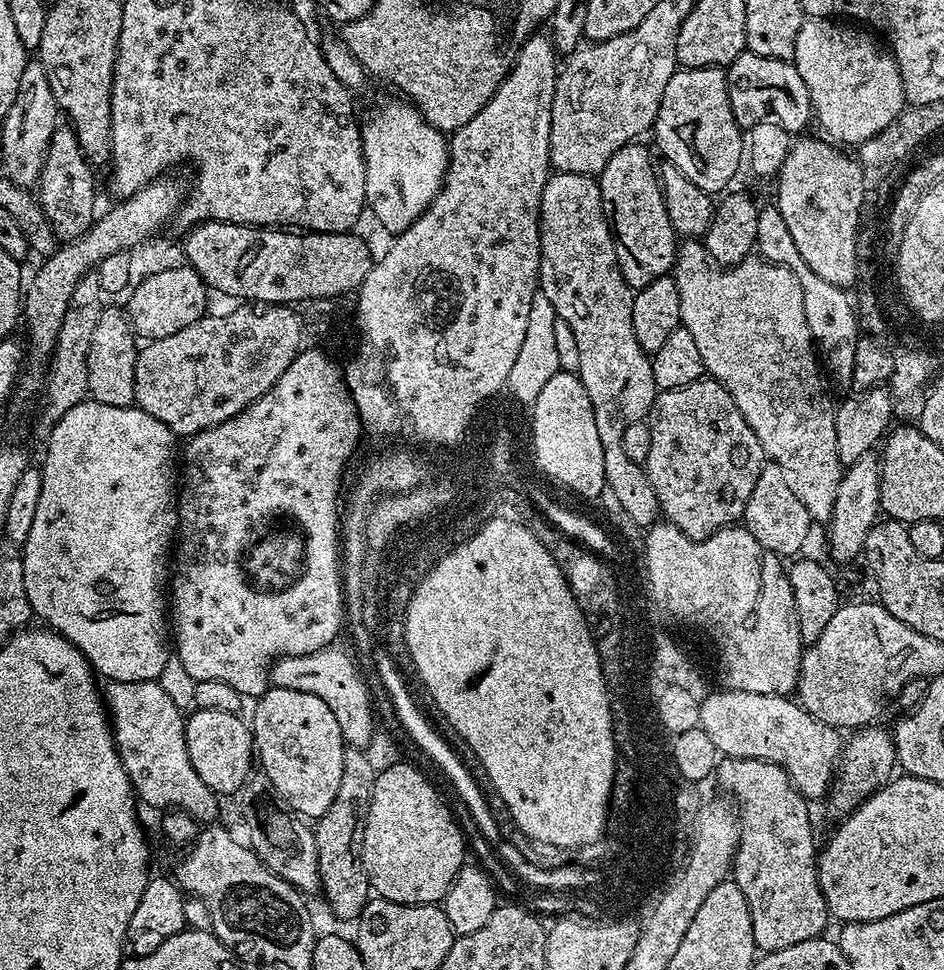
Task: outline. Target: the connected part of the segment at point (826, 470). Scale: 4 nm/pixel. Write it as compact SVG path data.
M688 238L679 245L674 265L674 279L676 281L676 289L678 290L680 322L683 328L690 330L690 335L694 337L694 343L698 346L698 354L702 354L705 373L711 379L717 380L730 394L730 398L734 398L734 406L738 406L742 418L746 418L746 426L750 426L750 430L754 430L754 438L758 438L765 457L771 463L782 466L782 475L786 477L790 490L794 490L794 495L798 497L798 502L802 502L802 506L806 506L806 510L813 522L828 521L832 517L832 511L834 510L834 498L838 498L838 482L840 481L840 473L842 471L842 465L838 458L838 442L834 439L836 409L834 407L834 400L831 400L824 393L826 380L822 375L822 368L818 363L817 353L814 351L810 327L806 324L802 287L799 286L798 278L788 268L772 264L756 254L747 256L740 264L717 266L710 259L708 251L705 250L703 243L699 239Z

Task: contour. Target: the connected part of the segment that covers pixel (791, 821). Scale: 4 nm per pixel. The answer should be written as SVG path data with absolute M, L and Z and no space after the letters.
M724 758L716 765L714 780L717 780L734 799L740 803L740 841L732 860L731 879L741 888L749 904L753 922L753 938L761 953L786 950L798 942L815 940L825 935L824 927L830 921L828 904L820 892L816 874L818 840L812 833L812 816L808 813L809 801L794 787L792 779L778 765L765 760L750 758Z

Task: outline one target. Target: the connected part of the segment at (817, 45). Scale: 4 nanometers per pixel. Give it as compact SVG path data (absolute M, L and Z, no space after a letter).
M808 18L798 30L796 39L794 63L798 74L802 74L802 82L806 82L815 123L820 123L829 132L827 135L841 145L859 146L862 142L866 142L866 138L874 138L874 134L890 126L890 122L894 122L894 118L898 118L898 114L906 107L902 78L895 60L892 59L891 51L883 47L880 49L867 36L869 35L867 31L864 33L859 30L864 31L832 18Z

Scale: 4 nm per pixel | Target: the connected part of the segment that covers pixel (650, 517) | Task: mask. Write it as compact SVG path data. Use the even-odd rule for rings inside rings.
M569 172L549 175L542 190L540 203L538 288L549 299L557 317L564 320L573 331L574 340L577 342L578 366L575 371L590 398L590 406L594 406L594 422L598 422L598 439L602 441L602 466L607 491L610 496L612 492L617 506L628 515L630 523L637 524L641 530L647 530L662 516L658 494L654 494L654 486L643 467L626 458L624 435L626 426L634 426L634 422L647 417L658 389L654 382L654 370L649 353L642 351L638 346L638 338L634 338L632 329L634 292L618 270L616 244L612 240L612 230L608 227L608 219L602 210L602 194L597 177Z

